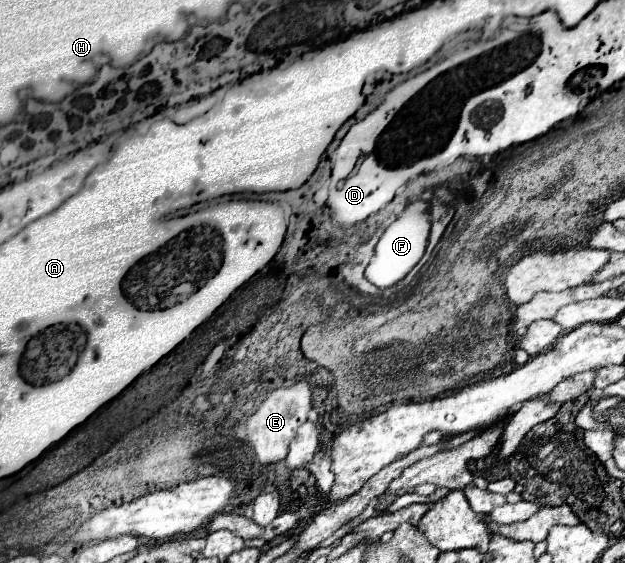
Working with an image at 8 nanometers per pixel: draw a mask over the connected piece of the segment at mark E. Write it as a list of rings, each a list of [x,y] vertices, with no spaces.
[[[299,381],[291,387],[279,387],[267,395],[267,399],[257,407],[257,411],[247,419],[247,439],[253,445],[257,459],[263,465],[279,463],[287,457],[289,443],[297,435],[301,423],[307,421],[307,413],[311,409],[311,385],[307,381]]]

